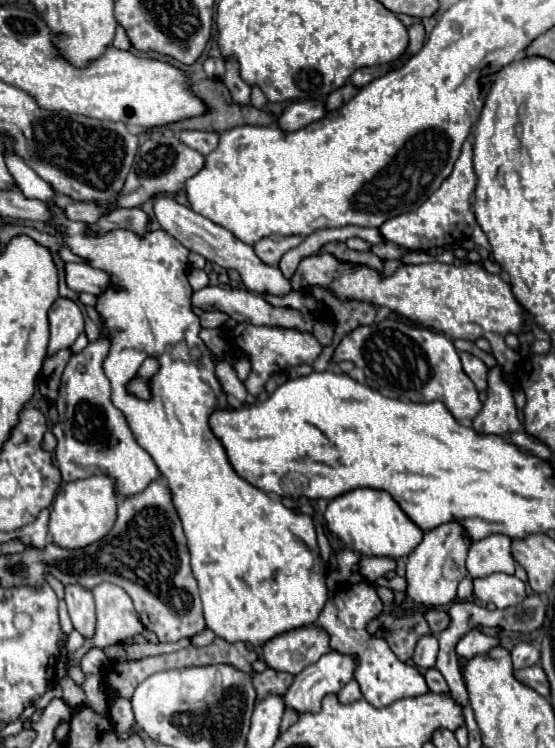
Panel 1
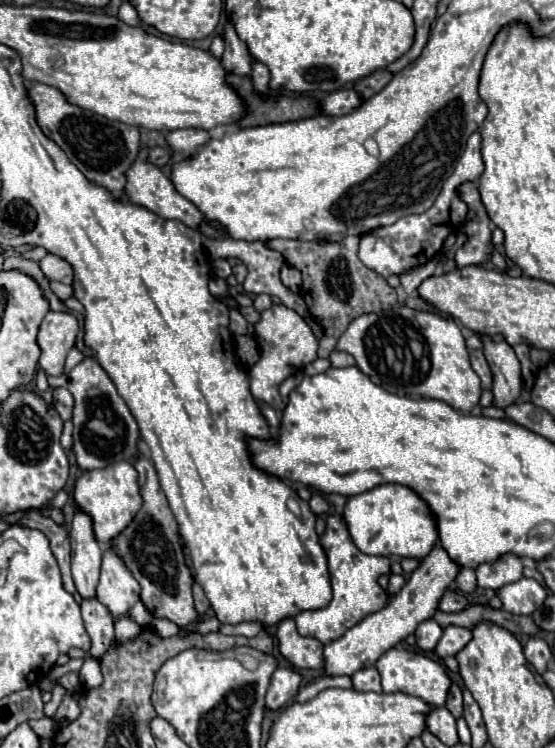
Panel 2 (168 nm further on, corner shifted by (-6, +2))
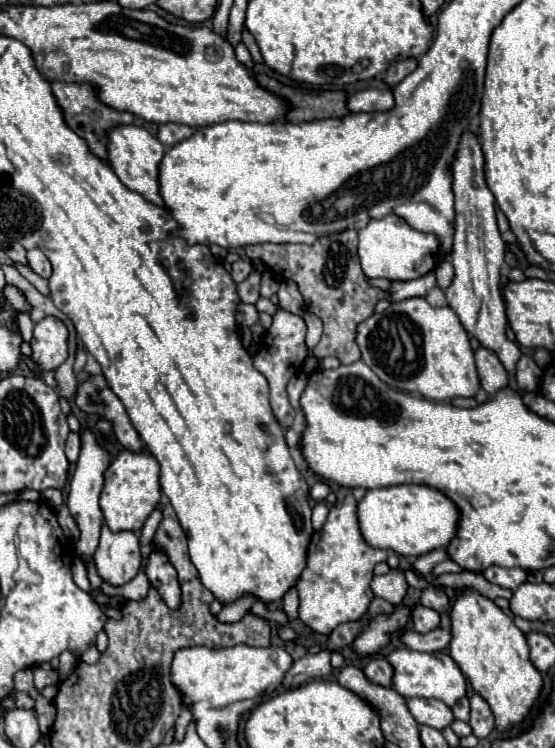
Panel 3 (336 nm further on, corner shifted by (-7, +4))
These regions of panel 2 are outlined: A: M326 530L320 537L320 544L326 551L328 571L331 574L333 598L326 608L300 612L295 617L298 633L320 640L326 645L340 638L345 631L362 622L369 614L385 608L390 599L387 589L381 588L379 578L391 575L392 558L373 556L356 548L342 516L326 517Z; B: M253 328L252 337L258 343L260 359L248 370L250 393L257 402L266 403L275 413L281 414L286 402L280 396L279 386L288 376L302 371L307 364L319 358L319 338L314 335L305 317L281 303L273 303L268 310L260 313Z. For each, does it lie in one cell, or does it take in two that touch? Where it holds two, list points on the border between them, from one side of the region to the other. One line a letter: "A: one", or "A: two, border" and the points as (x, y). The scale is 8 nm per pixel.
A: one
B: one

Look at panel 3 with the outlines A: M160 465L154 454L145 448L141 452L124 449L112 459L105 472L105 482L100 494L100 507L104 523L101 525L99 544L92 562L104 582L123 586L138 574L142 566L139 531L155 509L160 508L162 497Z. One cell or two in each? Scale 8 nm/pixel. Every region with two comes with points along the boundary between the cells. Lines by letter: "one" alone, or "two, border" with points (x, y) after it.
A: two, border (103, 523), (113, 531), (126, 529), (138, 533)

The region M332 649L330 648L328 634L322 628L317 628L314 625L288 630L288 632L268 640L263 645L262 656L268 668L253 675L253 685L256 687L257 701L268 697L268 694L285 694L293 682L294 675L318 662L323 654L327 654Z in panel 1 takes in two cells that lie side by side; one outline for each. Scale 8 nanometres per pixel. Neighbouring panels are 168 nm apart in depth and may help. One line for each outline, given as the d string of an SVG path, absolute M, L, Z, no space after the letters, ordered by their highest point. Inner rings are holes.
M314 625L288 630L263 645L263 661L276 672L294 675L318 662L330 648L329 637Z
M266 668L253 675L253 685L256 687L257 701L268 697L268 694L285 694L293 682L291 674L276 672L272 668Z

